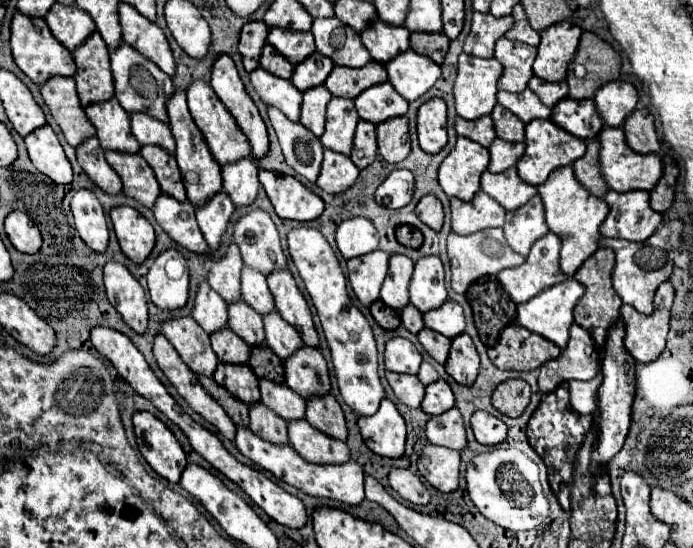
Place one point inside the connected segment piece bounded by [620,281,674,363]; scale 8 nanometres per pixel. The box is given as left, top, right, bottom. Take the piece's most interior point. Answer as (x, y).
(645, 339)

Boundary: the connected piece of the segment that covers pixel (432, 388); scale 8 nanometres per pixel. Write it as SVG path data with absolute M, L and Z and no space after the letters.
M438 379L426 387L426 395L422 401L424 413L440 415L452 407L454 407L454 395L452 395L452 389L446 381Z

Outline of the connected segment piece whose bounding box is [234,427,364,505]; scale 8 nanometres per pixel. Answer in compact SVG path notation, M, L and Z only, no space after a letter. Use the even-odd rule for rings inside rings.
M236 427L234 441L236 441L236 447L242 451L242 455L246 455L248 459L258 463L260 467L274 473L278 479L302 489L308 495L330 497L330 499L342 501L346 505L358 505L364 499L364 471L354 461L348 461L344 465L308 463L296 453L296 449L292 445L272 445L272 443L264 441L262 437L258 437L256 433L252 433L248 427Z

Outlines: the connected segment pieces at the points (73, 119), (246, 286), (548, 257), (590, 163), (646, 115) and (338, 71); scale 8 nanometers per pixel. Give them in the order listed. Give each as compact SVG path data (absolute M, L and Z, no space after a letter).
M56 75L48 79L42 85L42 99L72 147L80 145L86 137L94 135L92 123L88 121L82 109L82 103L76 93L76 83L72 77Z
M248 265L242 267L242 299L250 307L254 307L260 315L270 313L274 309L274 299L266 285L264 273L256 269L248 269Z
M546 233L532 245L522 265L504 269L496 275L500 285L514 303L524 303L534 295L538 295L540 291L568 279L560 271L558 253L560 253L560 239L554 233Z
M598 139L588 141L586 145L586 153L584 157L580 157L572 169L576 179L586 187L586 191L590 191L596 197L604 197L608 191L608 185L604 183L602 175L600 175L600 163L598 163L598 151L600 151L600 143Z
M636 109L630 113L630 117L624 121L624 135L626 143L636 153L658 153L660 141L654 127L654 117L648 109Z
M368 61L368 65L364 65L362 69L344 69L342 65L336 65L324 85L332 95L354 99L370 85L384 81L386 81L384 65L378 61Z

